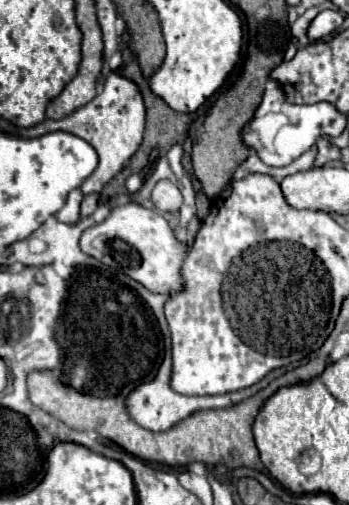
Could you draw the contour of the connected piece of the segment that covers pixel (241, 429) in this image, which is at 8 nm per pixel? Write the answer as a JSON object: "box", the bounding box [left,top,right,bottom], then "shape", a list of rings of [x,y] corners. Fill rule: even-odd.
{"box":[27,358,327,472],"shape":[[[313,358],[305,366],[289,370],[287,374],[275,378],[267,388],[249,396],[247,400],[233,404],[229,408],[221,408],[221,410],[199,410],[199,412],[187,416],[185,420],[177,422],[167,432],[151,432],[151,430],[137,426],[129,418],[129,414],[125,414],[125,406],[121,406],[121,398],[115,398],[115,396],[113,398],[97,398],[91,394],[81,394],[79,390],[65,386],[59,380],[59,372],[31,372],[27,376],[27,388],[29,388],[29,400],[35,406],[53,414],[57,420],[65,422],[69,428],[97,430],[99,434],[117,442],[121,448],[125,448],[129,454],[133,454],[141,460],[163,462],[169,466],[177,466],[177,464],[185,466],[189,462],[203,462],[203,464],[211,464],[211,466],[221,464],[231,470],[247,466],[247,468],[255,468],[255,470],[265,472],[265,466],[261,464],[259,450],[255,446],[253,432],[251,432],[251,424],[253,424],[257,410],[277,388],[287,386],[287,384],[295,384],[301,380],[309,380],[311,376],[321,374],[325,366],[327,366],[327,362],[323,358]]]}

